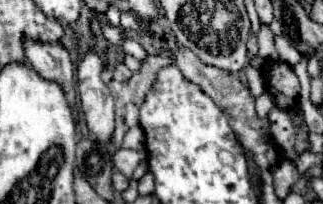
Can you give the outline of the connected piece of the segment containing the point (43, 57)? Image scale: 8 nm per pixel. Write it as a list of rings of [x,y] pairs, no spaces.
[[[23,36],[23,50],[25,50],[25,56],[27,56],[27,62],[43,76],[43,78],[53,78],[57,82],[61,82],[63,90],[65,90],[65,96],[69,98],[69,104],[73,108],[73,112],[77,114],[75,110],[75,92],[73,92],[73,64],[71,64],[71,58],[67,54],[67,50],[63,48],[61,42],[39,42],[39,40],[31,40],[27,36]]]

